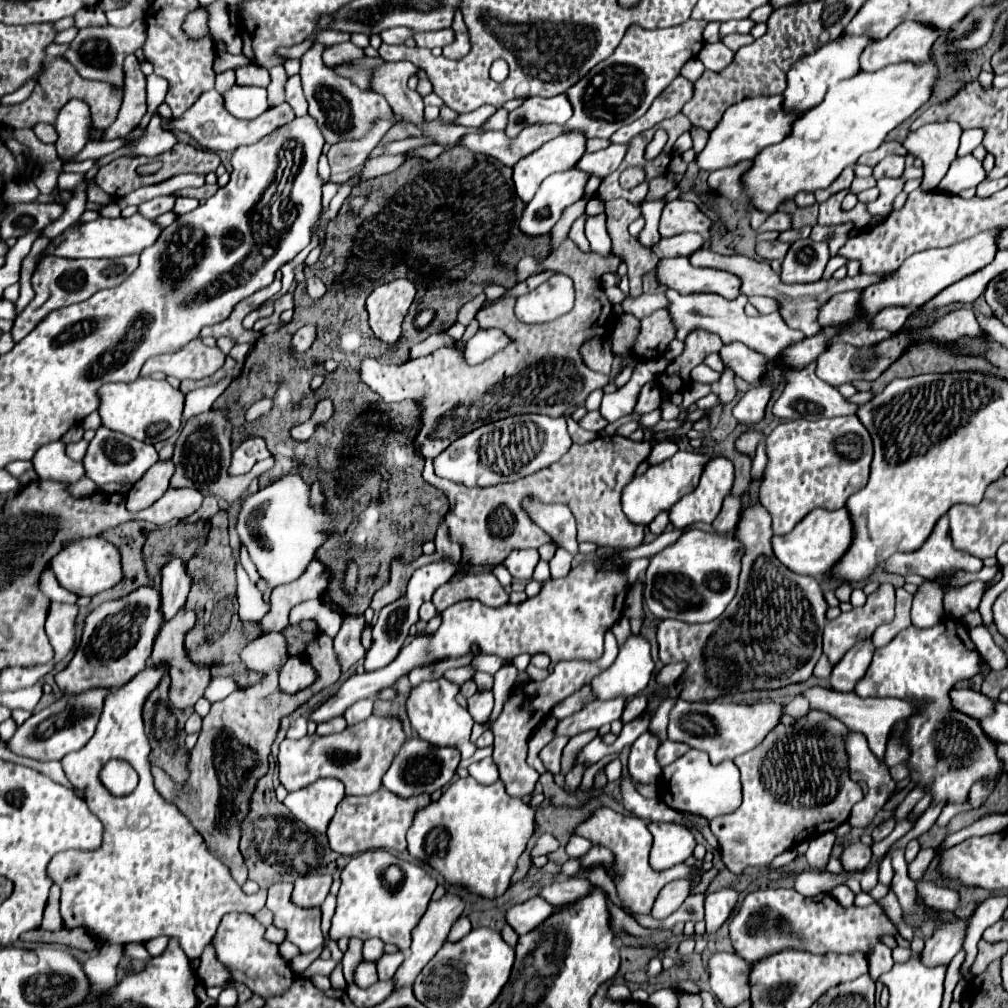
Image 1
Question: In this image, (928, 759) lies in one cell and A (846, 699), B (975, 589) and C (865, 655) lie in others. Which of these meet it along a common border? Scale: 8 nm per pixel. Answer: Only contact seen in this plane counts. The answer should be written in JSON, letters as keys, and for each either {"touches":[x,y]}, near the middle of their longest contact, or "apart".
{"A":{"touches":[893,697]},"B":{"touches":[953,617]},"C":{"touches":[866,670]}}

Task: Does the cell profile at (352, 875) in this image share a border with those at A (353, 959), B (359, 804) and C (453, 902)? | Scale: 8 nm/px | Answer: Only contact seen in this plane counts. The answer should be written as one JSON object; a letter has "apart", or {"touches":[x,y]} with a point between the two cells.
{"A":{"touches":[357,938]},"B":{"touches":[377,848]},"C":{"touches":[415,926]}}

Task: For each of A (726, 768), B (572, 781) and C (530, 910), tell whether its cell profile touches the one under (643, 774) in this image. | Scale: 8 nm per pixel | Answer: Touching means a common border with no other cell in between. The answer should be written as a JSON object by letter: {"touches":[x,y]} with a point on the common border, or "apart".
{"A":{"touches":[661,776]},"B":"apart","C":"apart"}

